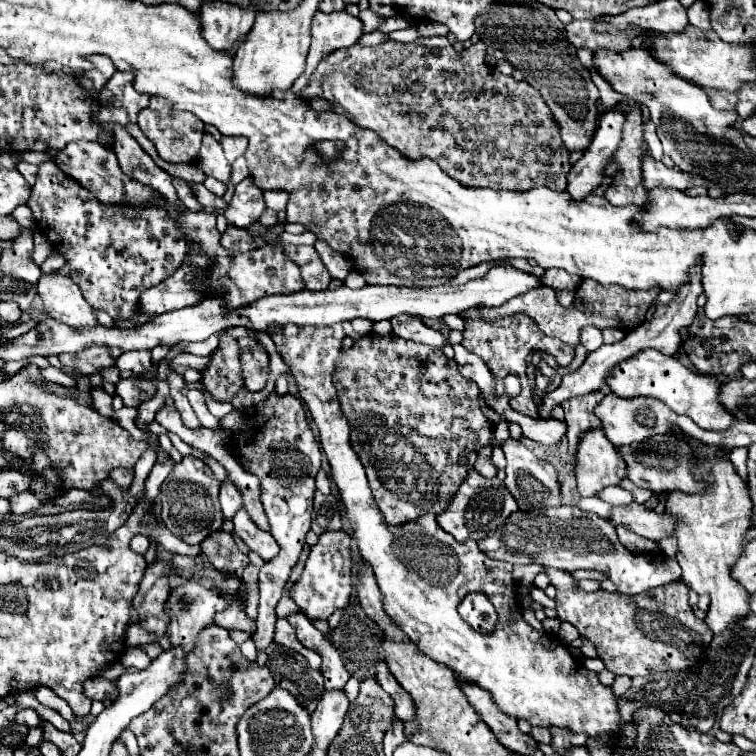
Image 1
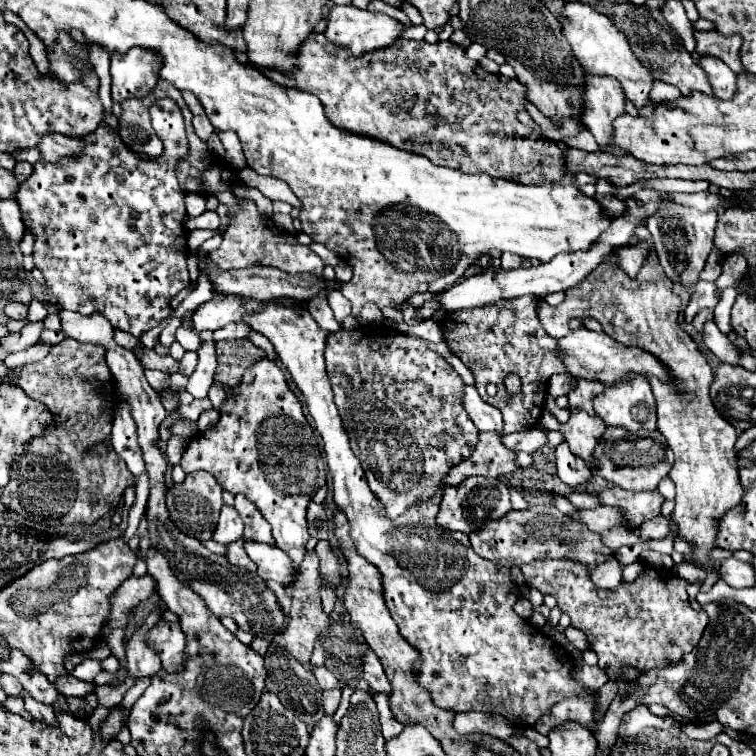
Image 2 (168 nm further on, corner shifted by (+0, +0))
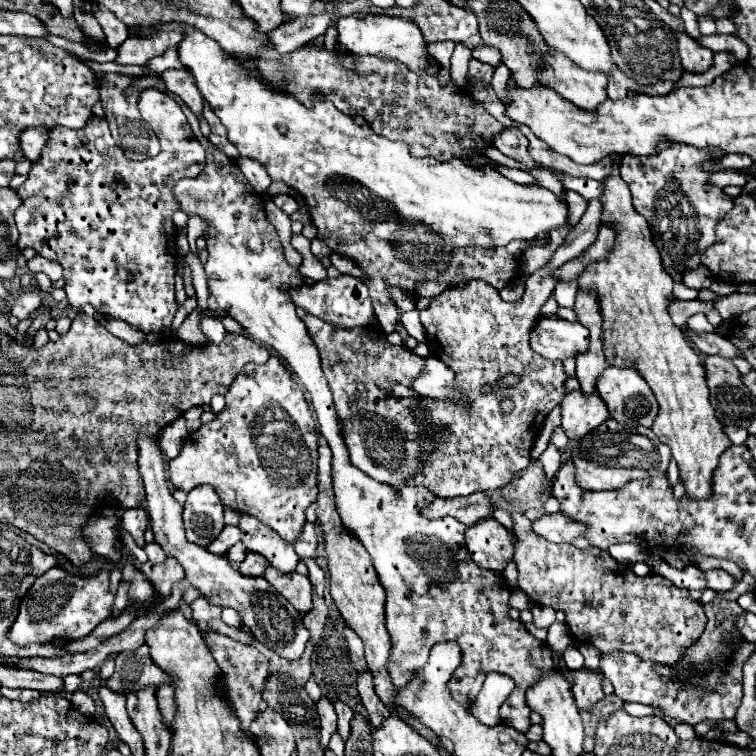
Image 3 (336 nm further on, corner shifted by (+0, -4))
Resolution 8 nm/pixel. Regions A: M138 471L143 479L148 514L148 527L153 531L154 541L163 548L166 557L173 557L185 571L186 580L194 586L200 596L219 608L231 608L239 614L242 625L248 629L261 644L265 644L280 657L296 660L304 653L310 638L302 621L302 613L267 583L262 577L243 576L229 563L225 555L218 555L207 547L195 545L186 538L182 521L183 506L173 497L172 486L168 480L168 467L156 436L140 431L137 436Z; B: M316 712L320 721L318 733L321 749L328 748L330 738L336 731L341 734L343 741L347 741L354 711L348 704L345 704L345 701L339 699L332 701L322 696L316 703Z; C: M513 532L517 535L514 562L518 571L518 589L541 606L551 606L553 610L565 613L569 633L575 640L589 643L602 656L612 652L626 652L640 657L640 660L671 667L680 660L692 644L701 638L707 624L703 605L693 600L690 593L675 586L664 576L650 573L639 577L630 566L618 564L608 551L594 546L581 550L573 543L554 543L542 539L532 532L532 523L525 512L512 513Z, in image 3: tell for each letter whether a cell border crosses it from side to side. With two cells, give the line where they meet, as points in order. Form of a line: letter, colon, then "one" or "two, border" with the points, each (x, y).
A: one
B: two, border (332, 701), (331, 703), (337, 717), (337, 730)
C: one

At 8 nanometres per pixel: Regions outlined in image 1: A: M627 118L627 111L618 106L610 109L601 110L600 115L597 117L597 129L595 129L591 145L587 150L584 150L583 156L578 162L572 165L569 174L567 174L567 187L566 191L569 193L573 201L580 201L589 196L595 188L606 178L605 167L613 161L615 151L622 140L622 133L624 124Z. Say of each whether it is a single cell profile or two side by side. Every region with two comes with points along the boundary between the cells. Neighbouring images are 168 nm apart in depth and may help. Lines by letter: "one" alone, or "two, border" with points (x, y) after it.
A: one

